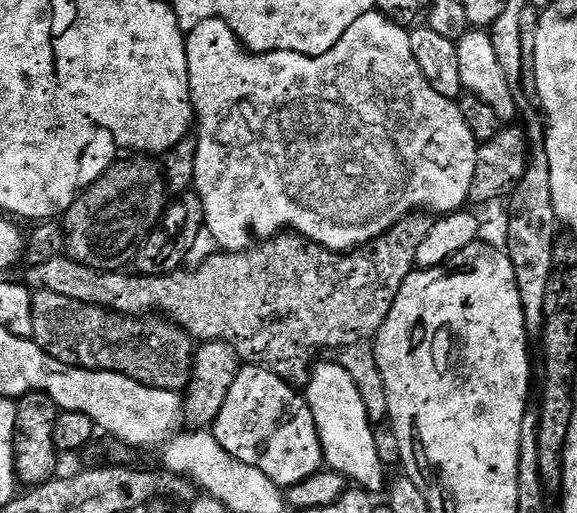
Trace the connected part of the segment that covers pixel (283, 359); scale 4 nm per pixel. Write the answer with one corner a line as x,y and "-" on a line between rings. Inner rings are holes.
414,214
406,216
393,227
384,236
380,236
374,240
372,244
351,252
332,252
329,248
316,244
314,240
308,240
306,236
299,236
292,231
286,230
278,235
272,236
269,240
258,243
256,246
247,249
245,252
227,252
221,250
217,255
211,257
205,263
194,267
192,270
182,270
172,272
169,276
138,276
136,274
127,275
124,271
119,272
97,272
94,268
84,268
82,264
76,264
74,260
70,260
68,255
58,254
49,260
41,260
33,262
29,269
25,272
23,283
30,290
40,290
42,292
50,292
51,294
63,294
63,298
71,298
75,302
83,302
84,304
93,304
97,308
107,308
111,312
130,318
145,318
150,314
164,314
173,323
192,336
194,341
208,342
211,340
223,340
229,347
237,351
238,361
245,364
258,364
264,368
270,368
277,376
281,376
288,380
294,386
305,386
309,382
309,374
315,363
313,355
321,352
324,348
334,348
340,350
351,346
352,344
360,344
368,341
370,338
376,337
377,331
384,326
387,314
391,314
391,306
395,302
395,298
399,294
399,290
403,286
403,282
415,270
417,255
419,254
419,245
423,242
423,238
427,238
427,234
431,230
433,220
425,214

